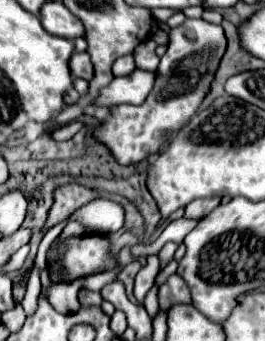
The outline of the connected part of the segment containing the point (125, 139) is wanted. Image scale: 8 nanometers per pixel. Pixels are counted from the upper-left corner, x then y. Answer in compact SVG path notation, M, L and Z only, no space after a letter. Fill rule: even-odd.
M202 18L186 20L182 26L172 28L168 50L162 56L156 72L152 94L148 94L148 98L140 106L110 106L108 118L92 130L92 136L100 144L104 144L116 158L116 162L122 166L138 164L148 156L160 154L164 140L170 140L170 136L174 136L182 126L186 126L200 108L202 100L208 96L208 90L216 76L216 66L220 66L220 58L224 56L226 44L228 42L224 38L224 28L220 24L210 24ZM158 134L162 134L164 140L154 138Z

